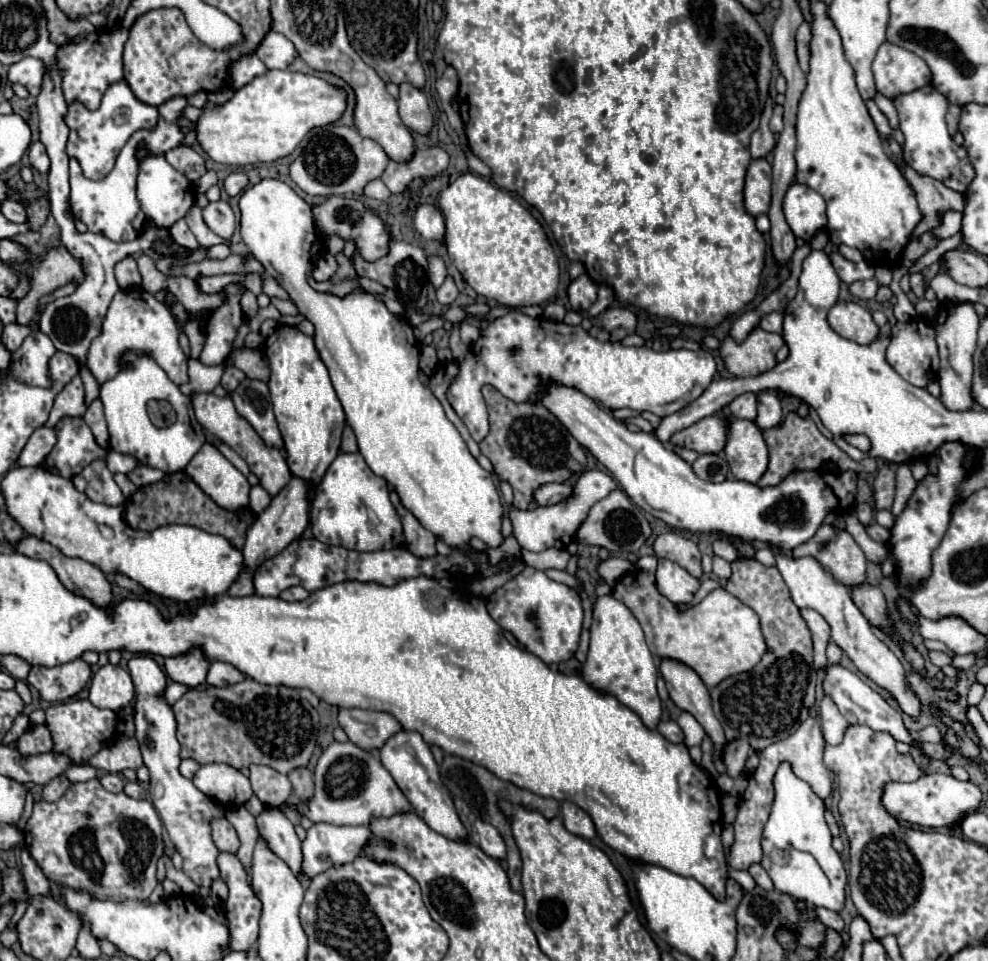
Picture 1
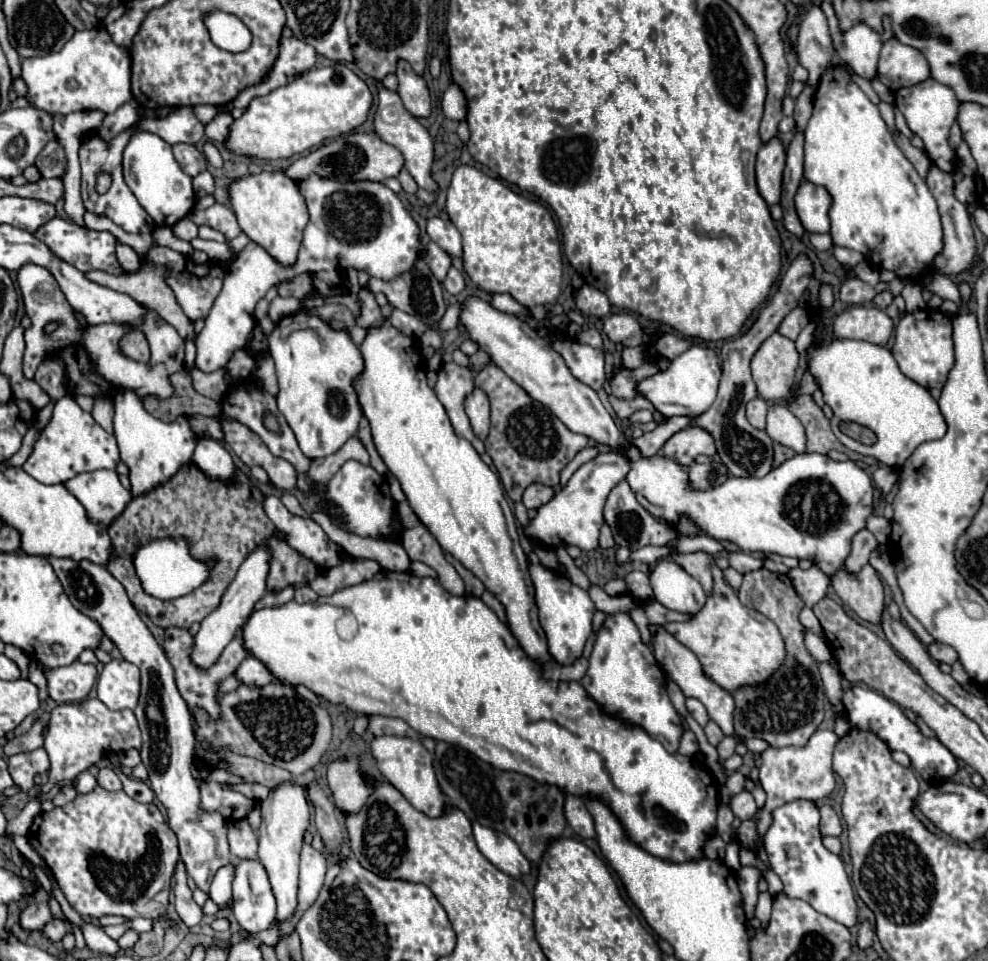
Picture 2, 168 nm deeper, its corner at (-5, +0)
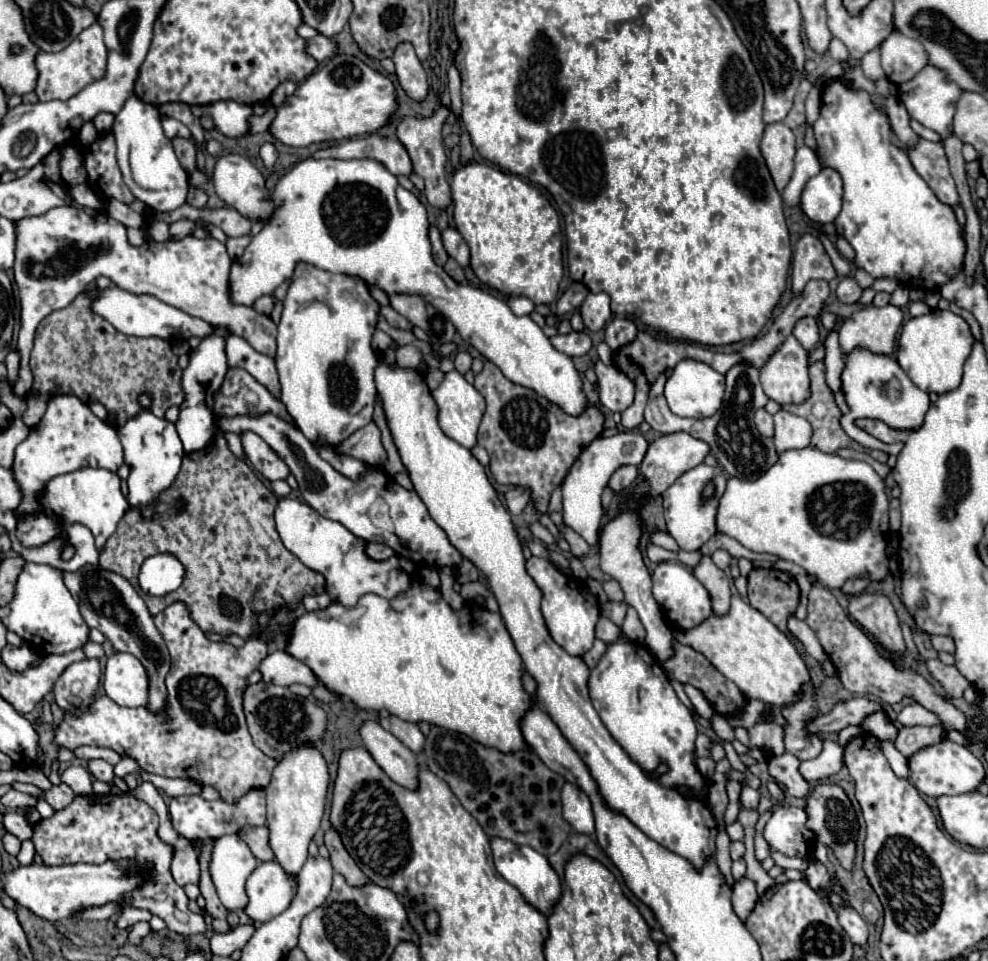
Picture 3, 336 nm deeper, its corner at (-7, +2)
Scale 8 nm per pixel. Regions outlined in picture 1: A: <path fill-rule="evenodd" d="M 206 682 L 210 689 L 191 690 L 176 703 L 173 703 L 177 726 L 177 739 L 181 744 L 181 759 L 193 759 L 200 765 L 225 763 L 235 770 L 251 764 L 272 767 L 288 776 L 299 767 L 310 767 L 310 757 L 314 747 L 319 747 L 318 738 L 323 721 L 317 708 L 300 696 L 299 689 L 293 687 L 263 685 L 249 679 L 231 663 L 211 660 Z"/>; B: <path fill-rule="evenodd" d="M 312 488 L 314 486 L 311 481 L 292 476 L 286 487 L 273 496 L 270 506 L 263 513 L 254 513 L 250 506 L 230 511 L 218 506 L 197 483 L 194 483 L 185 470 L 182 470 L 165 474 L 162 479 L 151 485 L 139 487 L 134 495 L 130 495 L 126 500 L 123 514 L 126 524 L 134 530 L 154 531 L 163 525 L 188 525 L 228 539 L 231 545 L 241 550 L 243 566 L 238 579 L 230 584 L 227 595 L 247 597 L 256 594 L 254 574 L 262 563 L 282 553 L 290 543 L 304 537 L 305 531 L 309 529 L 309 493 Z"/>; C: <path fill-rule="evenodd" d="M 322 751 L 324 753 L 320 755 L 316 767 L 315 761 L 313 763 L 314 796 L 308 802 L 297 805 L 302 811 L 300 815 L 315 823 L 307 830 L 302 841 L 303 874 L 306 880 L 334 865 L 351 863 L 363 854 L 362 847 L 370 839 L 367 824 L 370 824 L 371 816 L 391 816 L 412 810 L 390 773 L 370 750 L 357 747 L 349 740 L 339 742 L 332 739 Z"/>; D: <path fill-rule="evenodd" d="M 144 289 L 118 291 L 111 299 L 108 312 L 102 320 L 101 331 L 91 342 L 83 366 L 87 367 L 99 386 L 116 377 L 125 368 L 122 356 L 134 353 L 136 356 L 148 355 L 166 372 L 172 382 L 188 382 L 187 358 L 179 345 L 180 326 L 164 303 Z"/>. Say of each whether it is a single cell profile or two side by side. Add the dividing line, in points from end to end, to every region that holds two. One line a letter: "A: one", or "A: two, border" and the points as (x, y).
A: two, border (246, 678), (225, 686), (213, 687)
B: two, border (257, 514), (253, 523), (246, 530), (241, 550)
C: two, border (315, 823), (322, 821), (336, 825), (366, 826)
D: one

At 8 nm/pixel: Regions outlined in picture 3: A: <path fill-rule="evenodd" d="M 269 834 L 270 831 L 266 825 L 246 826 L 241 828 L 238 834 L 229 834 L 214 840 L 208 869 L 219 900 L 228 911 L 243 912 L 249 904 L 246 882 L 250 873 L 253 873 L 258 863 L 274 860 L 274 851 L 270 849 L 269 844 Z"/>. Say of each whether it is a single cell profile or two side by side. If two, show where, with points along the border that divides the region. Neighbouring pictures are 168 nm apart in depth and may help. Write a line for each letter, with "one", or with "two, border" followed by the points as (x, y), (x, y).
A: two, border (238, 834), (248, 848), (259, 862)

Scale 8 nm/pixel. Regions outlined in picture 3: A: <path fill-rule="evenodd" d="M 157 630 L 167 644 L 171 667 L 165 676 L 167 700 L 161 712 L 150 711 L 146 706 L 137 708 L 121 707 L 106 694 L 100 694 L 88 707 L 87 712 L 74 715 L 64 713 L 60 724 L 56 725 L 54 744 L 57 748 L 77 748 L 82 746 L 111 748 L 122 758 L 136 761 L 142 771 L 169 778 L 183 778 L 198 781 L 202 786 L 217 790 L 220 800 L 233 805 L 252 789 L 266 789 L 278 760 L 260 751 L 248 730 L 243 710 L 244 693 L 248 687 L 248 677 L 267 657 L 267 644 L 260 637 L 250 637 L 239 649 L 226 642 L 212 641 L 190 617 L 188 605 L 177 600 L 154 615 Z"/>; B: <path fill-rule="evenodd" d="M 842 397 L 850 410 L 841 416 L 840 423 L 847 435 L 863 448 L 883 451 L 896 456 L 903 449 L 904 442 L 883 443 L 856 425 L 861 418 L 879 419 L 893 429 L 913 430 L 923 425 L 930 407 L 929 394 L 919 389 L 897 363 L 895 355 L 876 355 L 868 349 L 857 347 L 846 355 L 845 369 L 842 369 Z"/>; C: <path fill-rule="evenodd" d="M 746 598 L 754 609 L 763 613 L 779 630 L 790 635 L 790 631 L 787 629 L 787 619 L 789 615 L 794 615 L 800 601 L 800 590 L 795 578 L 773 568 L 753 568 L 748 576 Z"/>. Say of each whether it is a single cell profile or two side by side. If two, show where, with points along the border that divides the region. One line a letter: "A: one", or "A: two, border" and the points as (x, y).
A: one
B: one
C: one

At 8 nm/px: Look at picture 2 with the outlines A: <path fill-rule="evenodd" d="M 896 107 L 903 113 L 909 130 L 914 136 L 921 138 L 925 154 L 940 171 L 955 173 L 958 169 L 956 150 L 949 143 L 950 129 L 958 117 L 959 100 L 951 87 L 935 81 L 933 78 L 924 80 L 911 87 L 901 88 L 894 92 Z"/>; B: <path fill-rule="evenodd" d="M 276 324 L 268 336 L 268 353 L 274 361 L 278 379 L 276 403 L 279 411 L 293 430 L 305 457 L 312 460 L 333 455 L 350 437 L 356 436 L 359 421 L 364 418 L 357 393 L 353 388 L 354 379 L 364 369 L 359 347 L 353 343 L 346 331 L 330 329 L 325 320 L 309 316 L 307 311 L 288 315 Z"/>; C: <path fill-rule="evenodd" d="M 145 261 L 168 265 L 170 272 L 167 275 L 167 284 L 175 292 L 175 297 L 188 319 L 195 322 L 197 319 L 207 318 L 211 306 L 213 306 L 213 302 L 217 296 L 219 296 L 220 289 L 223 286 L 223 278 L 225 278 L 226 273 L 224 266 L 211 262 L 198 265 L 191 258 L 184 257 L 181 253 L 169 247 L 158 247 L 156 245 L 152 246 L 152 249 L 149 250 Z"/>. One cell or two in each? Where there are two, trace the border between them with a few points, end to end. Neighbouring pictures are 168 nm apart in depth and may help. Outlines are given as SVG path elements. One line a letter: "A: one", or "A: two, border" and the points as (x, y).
A: one
B: one
C: one

